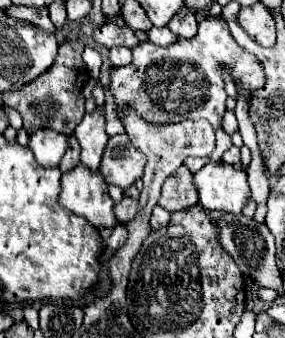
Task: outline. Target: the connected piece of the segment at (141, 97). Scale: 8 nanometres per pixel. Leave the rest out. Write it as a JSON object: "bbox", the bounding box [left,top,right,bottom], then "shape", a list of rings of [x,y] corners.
{"bbox":[110,16,264,162],"shape":[[[216,16],[204,18],[200,22],[198,34],[190,40],[176,40],[166,48],[152,42],[140,42],[136,48],[132,48],[130,64],[110,70],[110,92],[116,98],[118,118],[124,120],[124,110],[128,108],[136,108],[136,112],[140,112],[140,116],[144,116],[144,120],[150,124],[204,118],[216,128],[218,154],[210,154],[210,160],[216,162],[232,146],[232,138],[222,130],[222,116],[226,112],[228,98],[222,70],[230,70],[232,80],[248,92],[264,86],[264,70],[260,68],[256,56],[240,48],[228,32],[228,24]]]}

